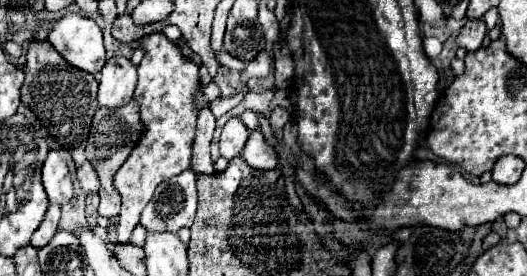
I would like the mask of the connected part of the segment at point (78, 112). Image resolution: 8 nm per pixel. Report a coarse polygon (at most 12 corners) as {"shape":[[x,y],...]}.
{"shape":[[28,41],[22,103],[72,155],[86,193],[84,155],[98,81],[46,41]]}

